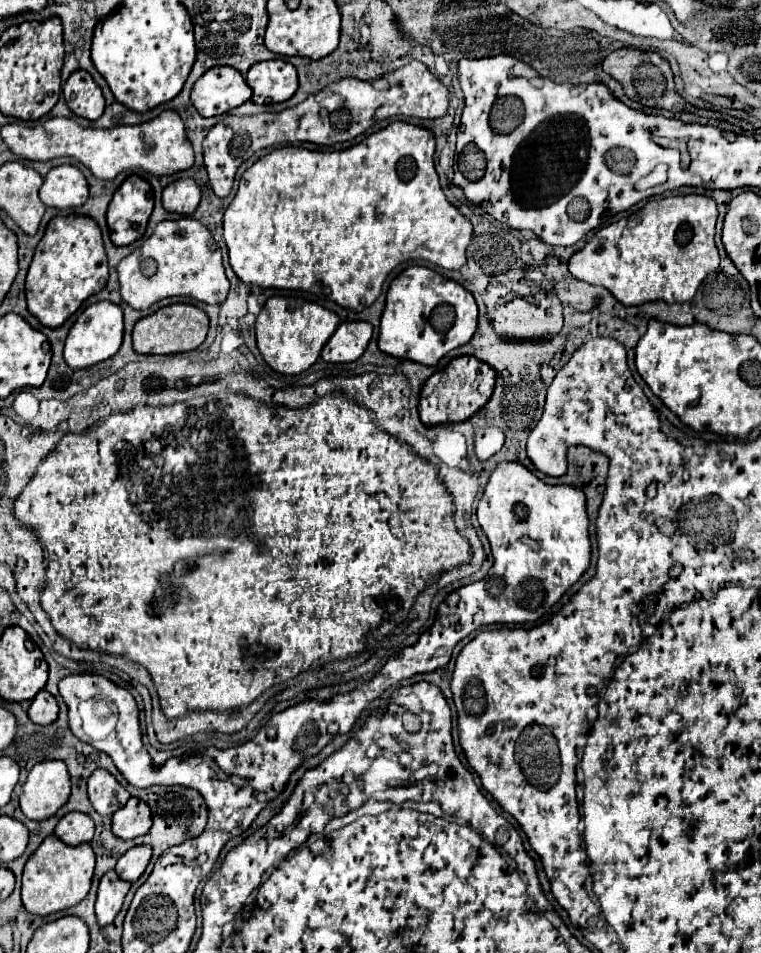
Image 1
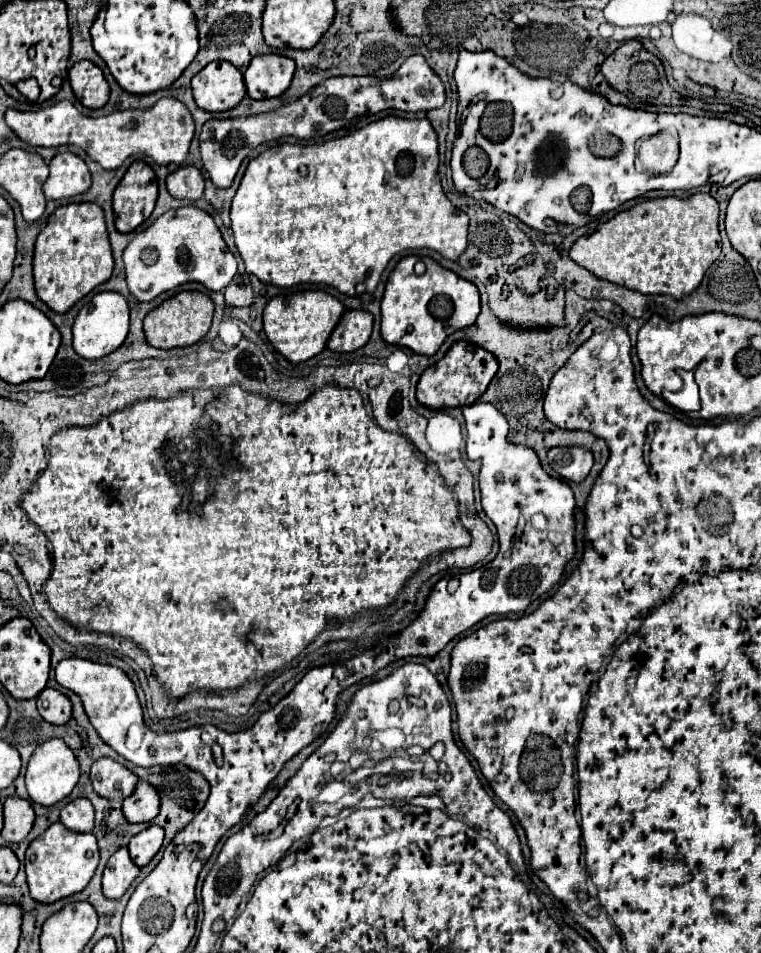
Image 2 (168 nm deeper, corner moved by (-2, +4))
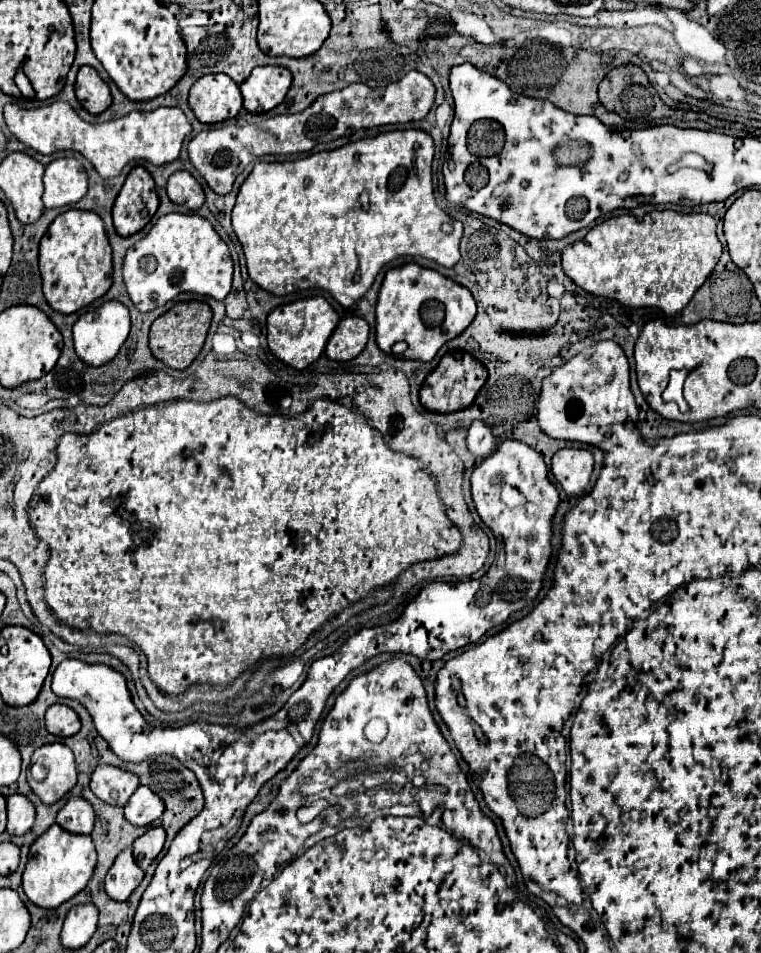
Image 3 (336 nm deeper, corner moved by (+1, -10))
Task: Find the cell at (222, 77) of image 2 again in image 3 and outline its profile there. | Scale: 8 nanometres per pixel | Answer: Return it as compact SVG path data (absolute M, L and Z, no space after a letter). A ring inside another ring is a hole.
M207 74L191 86L189 106L199 122L215 124L235 118L243 108L243 98L239 86L229 76Z

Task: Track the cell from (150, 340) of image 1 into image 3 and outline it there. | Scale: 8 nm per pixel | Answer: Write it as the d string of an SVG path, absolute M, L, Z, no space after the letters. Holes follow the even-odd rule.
M179 302L151 326L149 346L157 360L173 370L185 370L201 352L211 326L211 308L205 302Z

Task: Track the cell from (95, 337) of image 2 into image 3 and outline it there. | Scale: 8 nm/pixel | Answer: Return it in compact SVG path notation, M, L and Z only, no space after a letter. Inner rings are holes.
M105 302L99 310L95 312L85 312L75 324L73 324L73 342L75 342L75 352L77 356L89 364L89 366L103 366L109 360L115 358L123 342L127 340L129 334L129 310L121 302Z

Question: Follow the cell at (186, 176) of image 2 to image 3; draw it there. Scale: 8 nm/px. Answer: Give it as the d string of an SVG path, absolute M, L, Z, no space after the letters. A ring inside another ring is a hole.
M175 172L167 182L167 194L173 204L185 206L189 210L199 210L205 202L205 194L201 184L187 172Z

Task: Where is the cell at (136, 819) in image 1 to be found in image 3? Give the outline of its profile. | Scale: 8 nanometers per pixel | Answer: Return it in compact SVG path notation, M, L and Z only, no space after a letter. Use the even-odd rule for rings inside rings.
M139 786L125 804L125 820L133 826L151 826L157 818L161 818L163 810L165 806L161 798L147 786Z

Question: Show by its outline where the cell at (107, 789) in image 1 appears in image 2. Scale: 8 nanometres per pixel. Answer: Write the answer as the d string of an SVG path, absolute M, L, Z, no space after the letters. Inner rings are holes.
M100 758L92 766L90 780L100 796L108 800L124 800L134 792L138 776L112 758Z

